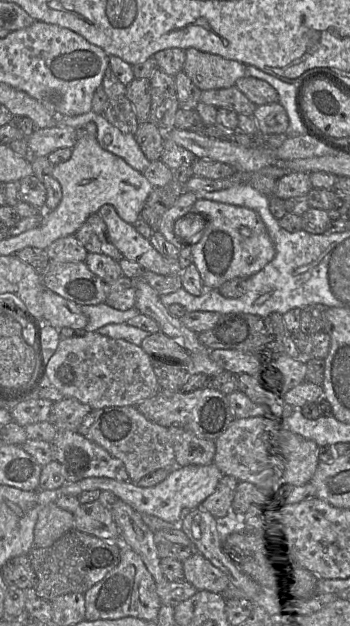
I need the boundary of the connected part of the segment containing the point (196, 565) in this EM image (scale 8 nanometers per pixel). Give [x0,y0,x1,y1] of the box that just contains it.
[182,553,229,593]

